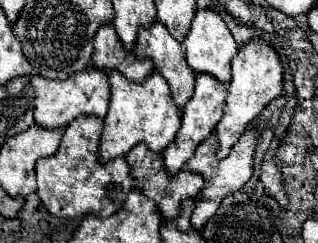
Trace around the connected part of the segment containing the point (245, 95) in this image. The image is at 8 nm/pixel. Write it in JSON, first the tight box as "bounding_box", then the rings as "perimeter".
{"bounding_box":[217,37,283,157],"perimeter":[[[261,37],[249,39],[245,47],[237,51],[237,55],[231,61],[231,89],[227,97],[227,107],[221,123],[217,125],[217,135],[219,135],[219,151],[217,157],[225,157],[225,153],[231,151],[231,147],[237,143],[237,139],[245,133],[247,125],[259,117],[259,113],[273,101],[275,97],[281,95],[283,91],[283,65],[275,49]]]}

